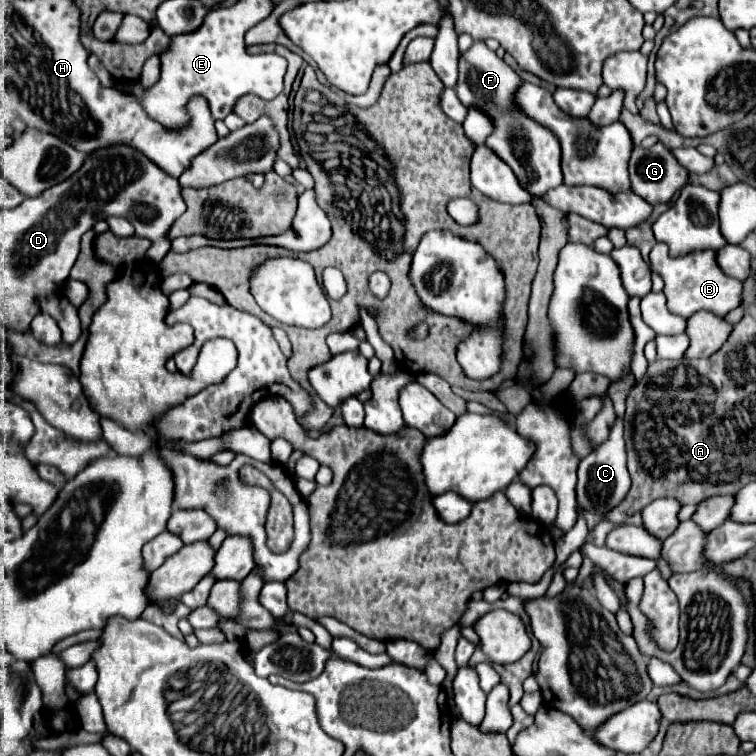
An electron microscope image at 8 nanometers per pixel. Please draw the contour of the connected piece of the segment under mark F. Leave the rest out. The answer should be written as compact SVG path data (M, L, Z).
M476 40L458 62L458 82L456 94L464 106L478 106L488 112L494 122L496 130L488 136L486 146L490 146L516 174L520 186L528 190L532 196L542 196L548 190L562 184L562 170L560 170L560 144L556 136L546 130L544 126L532 122L524 114L520 114L512 102L516 88L520 86L520 76L492 52L484 40Z

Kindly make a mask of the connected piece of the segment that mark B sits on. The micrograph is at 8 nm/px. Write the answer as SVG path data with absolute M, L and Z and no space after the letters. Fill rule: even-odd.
M656 244L650 252L650 268L660 274L664 280L664 296L668 302L668 310L682 318L690 318L698 310L708 310L716 316L724 316L726 312L740 306L742 282L726 276L716 264L716 252L692 252L688 256L670 258L666 244Z

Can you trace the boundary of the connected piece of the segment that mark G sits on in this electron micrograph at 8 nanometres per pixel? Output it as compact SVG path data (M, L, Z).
M656 142L652 148L636 146L632 150L628 170L630 170L632 192L642 196L650 204L666 204L666 202L670 202L672 196L678 190L682 190L686 186L686 182L688 182L688 170L676 160L672 150L668 146L664 146L662 142Z

